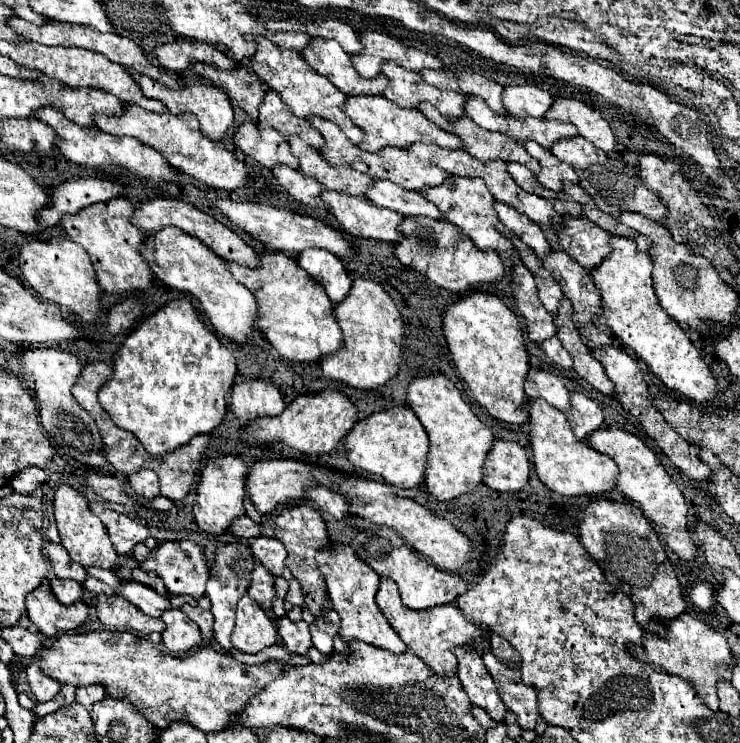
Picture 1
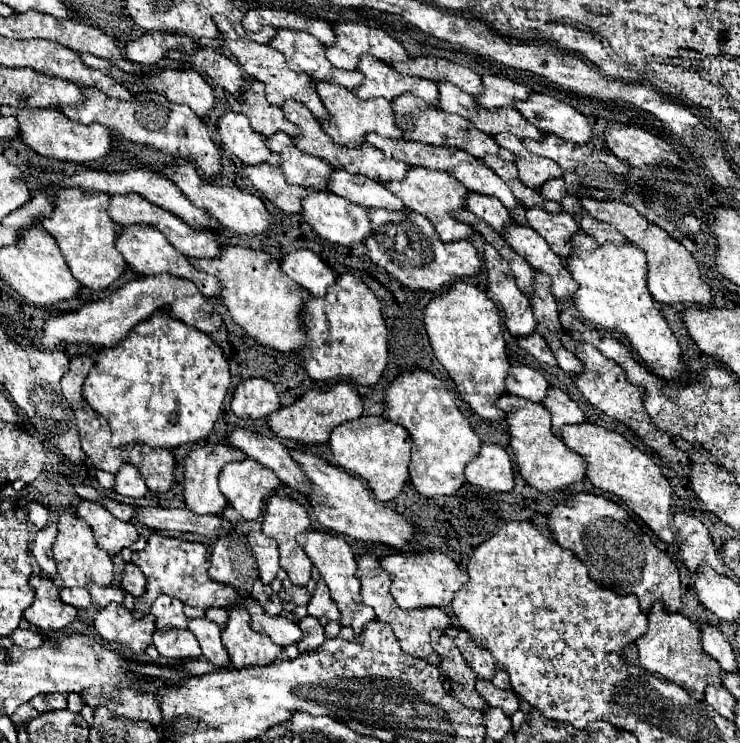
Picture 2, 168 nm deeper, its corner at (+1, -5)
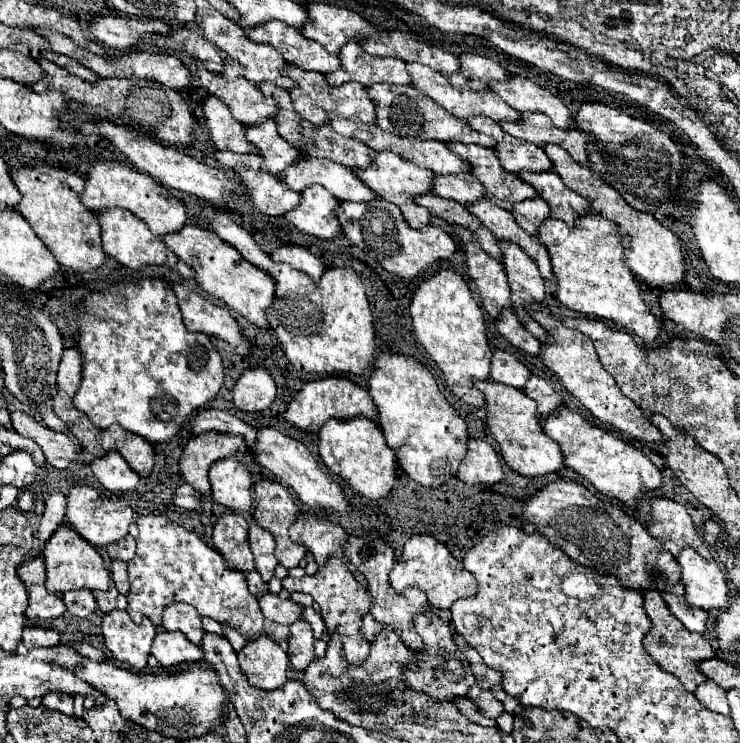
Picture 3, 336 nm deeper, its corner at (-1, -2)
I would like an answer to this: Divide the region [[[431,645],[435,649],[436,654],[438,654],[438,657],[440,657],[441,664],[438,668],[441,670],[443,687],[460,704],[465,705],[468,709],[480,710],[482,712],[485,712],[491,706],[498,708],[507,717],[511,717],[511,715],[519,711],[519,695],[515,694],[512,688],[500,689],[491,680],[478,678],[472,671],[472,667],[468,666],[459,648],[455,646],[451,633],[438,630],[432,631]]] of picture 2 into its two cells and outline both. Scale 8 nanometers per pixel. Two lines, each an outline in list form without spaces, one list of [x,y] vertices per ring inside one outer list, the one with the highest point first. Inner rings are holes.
[[[432,631],[431,645],[440,657],[440,667],[445,690],[468,709],[485,712],[489,704],[475,690],[478,676],[468,666],[467,661],[455,646],[449,632]]]
[[[477,678],[475,690],[493,708],[498,708],[504,715],[511,717],[520,709],[519,695],[512,688],[500,689],[491,680]]]

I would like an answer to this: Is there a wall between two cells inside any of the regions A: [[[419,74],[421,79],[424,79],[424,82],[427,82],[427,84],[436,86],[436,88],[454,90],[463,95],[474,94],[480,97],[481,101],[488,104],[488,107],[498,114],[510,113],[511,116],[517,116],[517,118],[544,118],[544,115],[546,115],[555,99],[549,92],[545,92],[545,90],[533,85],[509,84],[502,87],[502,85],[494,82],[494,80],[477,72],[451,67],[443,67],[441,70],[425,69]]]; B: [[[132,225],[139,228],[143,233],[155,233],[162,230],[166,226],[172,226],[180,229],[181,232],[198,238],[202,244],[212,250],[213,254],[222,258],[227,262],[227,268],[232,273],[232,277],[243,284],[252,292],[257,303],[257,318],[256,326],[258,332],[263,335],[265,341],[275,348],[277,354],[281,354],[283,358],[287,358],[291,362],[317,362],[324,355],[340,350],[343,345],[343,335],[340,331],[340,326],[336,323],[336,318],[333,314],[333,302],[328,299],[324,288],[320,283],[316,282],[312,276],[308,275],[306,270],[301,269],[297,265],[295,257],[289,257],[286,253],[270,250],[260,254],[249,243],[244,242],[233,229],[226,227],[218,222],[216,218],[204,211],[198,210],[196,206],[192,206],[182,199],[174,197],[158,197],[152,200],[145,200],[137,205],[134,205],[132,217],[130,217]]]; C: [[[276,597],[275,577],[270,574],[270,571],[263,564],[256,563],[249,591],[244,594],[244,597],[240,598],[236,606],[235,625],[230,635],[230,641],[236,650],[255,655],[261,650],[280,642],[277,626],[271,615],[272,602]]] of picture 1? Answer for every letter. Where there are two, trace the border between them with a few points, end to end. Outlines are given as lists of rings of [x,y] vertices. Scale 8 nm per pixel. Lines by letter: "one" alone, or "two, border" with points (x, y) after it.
A: two, border (503, 87), (500, 92), (500, 101), (502, 107), (507, 112)
B: two, border (258, 252), (256, 258), (258, 264), (256, 266), (239, 265), (235, 261), (227, 263)
C: two, border (248, 592), (248, 595), (270, 614)

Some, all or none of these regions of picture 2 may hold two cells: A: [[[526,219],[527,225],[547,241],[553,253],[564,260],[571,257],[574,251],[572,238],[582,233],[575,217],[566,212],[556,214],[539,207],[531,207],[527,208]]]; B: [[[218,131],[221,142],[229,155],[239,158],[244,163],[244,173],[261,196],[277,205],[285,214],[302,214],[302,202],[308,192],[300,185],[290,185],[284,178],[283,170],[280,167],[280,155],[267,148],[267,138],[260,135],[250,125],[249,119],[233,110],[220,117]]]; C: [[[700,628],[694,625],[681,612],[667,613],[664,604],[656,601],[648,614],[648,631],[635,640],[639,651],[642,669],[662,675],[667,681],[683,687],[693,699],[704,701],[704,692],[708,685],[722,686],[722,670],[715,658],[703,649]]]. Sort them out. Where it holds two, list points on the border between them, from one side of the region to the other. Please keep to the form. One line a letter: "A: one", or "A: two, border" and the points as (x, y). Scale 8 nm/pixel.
A: one
B: two, border (244, 166), (263, 162), (279, 166)
C: one

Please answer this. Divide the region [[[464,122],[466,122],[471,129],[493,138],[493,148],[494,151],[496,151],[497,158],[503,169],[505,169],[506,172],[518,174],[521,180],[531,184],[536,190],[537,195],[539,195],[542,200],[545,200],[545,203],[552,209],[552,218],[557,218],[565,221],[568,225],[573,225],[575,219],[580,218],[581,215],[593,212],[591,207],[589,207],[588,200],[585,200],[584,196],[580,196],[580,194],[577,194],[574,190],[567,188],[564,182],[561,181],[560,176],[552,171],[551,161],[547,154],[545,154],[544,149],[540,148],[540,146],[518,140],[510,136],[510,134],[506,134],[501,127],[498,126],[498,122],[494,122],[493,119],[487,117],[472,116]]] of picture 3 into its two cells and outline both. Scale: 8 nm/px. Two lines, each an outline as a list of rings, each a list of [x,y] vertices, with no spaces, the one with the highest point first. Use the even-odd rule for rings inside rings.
[[[472,116],[464,122],[477,132],[488,135],[494,140],[494,151],[496,151],[499,163],[506,172],[518,174],[522,171],[545,172],[552,170],[551,161],[544,149],[523,140],[506,134],[498,122],[483,116]]]
[[[552,170],[545,172],[518,173],[518,177],[525,183],[531,184],[542,200],[552,209],[552,218],[565,221],[568,225],[573,225],[575,219],[581,215],[592,213],[588,200],[580,196],[574,190],[567,188],[558,174]]]

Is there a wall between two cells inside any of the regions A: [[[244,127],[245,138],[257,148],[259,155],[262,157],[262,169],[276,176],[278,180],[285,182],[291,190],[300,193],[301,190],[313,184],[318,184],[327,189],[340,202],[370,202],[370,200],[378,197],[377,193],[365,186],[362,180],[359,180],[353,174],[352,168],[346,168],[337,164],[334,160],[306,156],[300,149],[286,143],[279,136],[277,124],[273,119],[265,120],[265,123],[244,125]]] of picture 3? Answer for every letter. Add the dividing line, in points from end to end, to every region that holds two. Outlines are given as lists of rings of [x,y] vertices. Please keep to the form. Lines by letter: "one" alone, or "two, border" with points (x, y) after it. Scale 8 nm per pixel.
A: two, border (302, 153), (299, 159), (276, 176)

